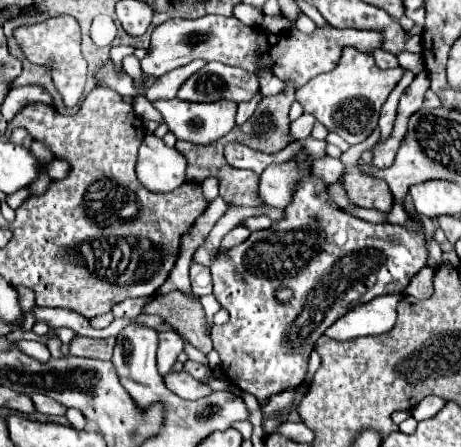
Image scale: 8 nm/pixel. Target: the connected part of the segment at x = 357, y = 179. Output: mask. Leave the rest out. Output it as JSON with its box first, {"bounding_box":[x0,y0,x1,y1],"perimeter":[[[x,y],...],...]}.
{"bounding_box":[340,129,392,213],"perimeter":[[[376,129],[364,143],[354,145],[340,155],[340,161],[344,163],[342,183],[346,187],[346,195],[350,203],[364,209],[378,209],[382,213],[388,213],[392,207],[392,193],[388,189],[388,183],[362,173],[362,169],[358,167],[360,153],[364,149],[370,149],[378,141],[378,137],[380,137],[380,129]]]}

